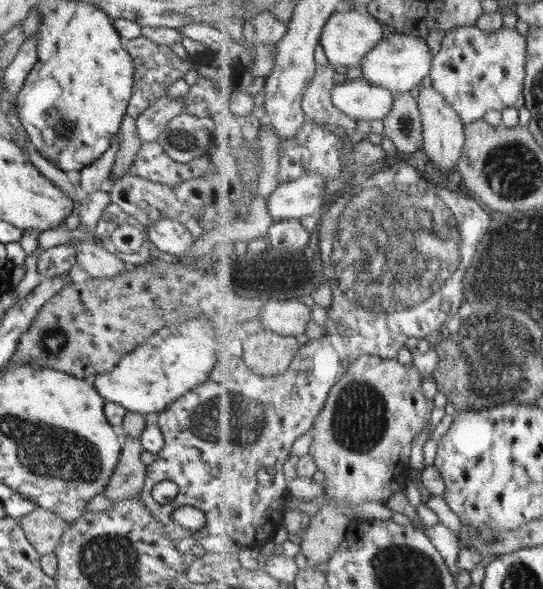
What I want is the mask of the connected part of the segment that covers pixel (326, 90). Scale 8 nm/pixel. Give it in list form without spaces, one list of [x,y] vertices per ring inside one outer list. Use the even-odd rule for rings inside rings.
[[[331,62],[316,66],[316,75],[309,83],[301,101],[308,120],[323,121],[324,126],[330,128],[341,126],[351,134],[357,130],[359,122],[335,106],[332,99],[334,88],[347,80],[346,74],[335,72]]]

